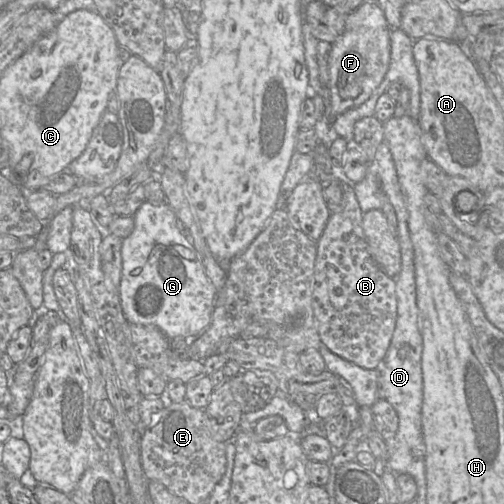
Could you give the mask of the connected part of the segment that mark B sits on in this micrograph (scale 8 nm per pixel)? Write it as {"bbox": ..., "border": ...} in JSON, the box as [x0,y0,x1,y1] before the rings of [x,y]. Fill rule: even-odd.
{"bbox":[312,184,397,369],"border":[[[342,184],[343,208],[332,213],[322,236],[317,240],[317,255],[314,266],[314,289],[312,308],[321,343],[333,354],[363,369],[380,367],[389,348],[397,318],[395,280],[388,277],[375,263],[364,235],[363,212],[351,184]]]}

